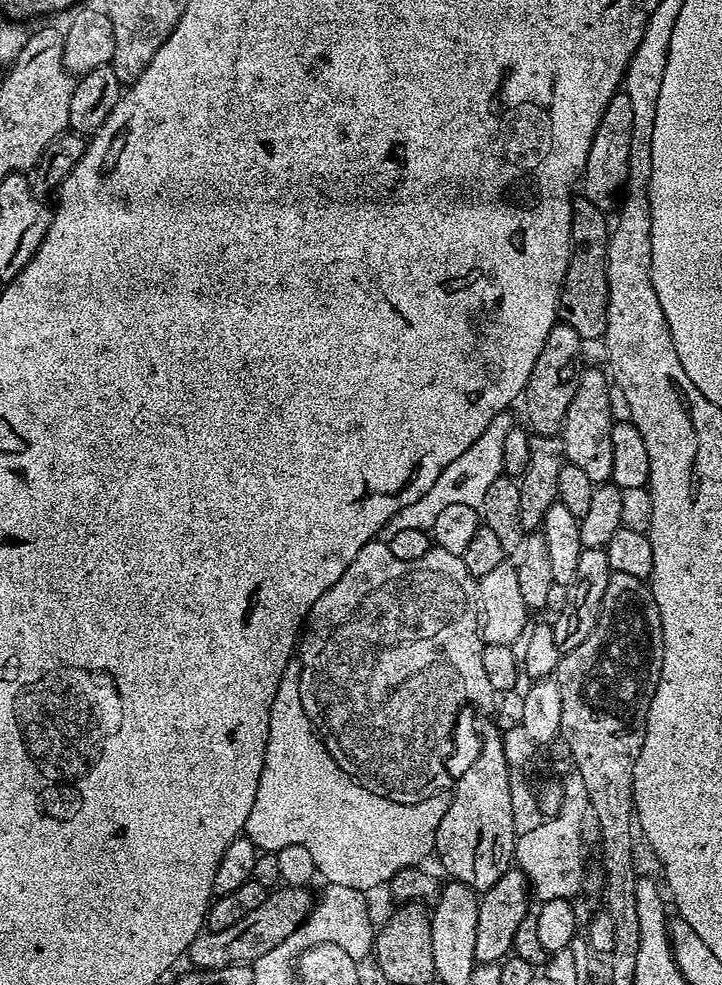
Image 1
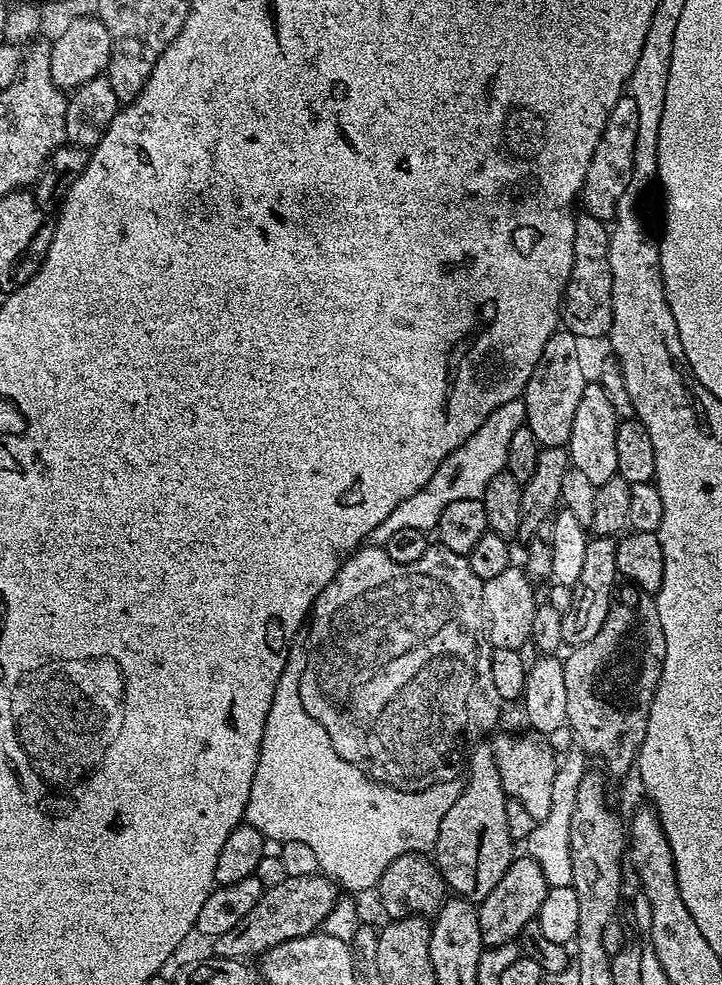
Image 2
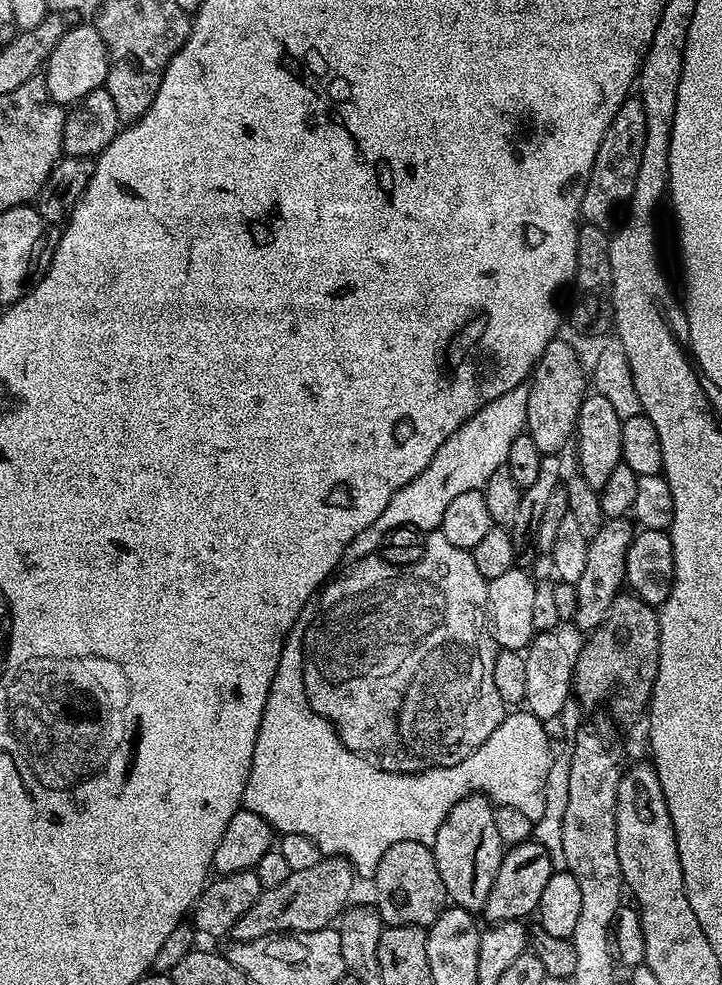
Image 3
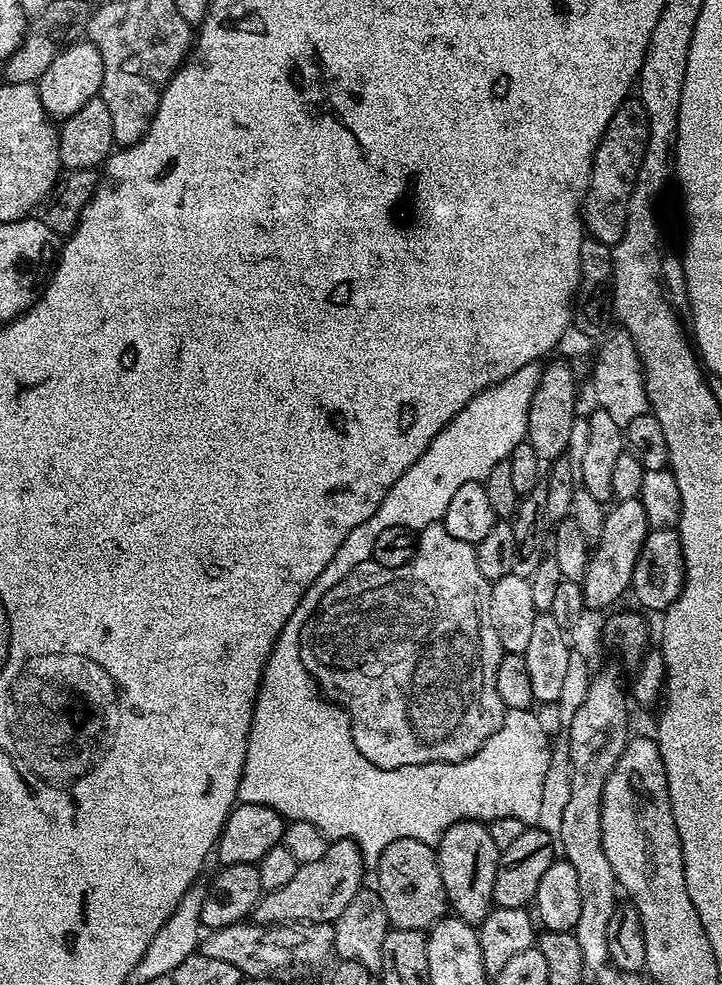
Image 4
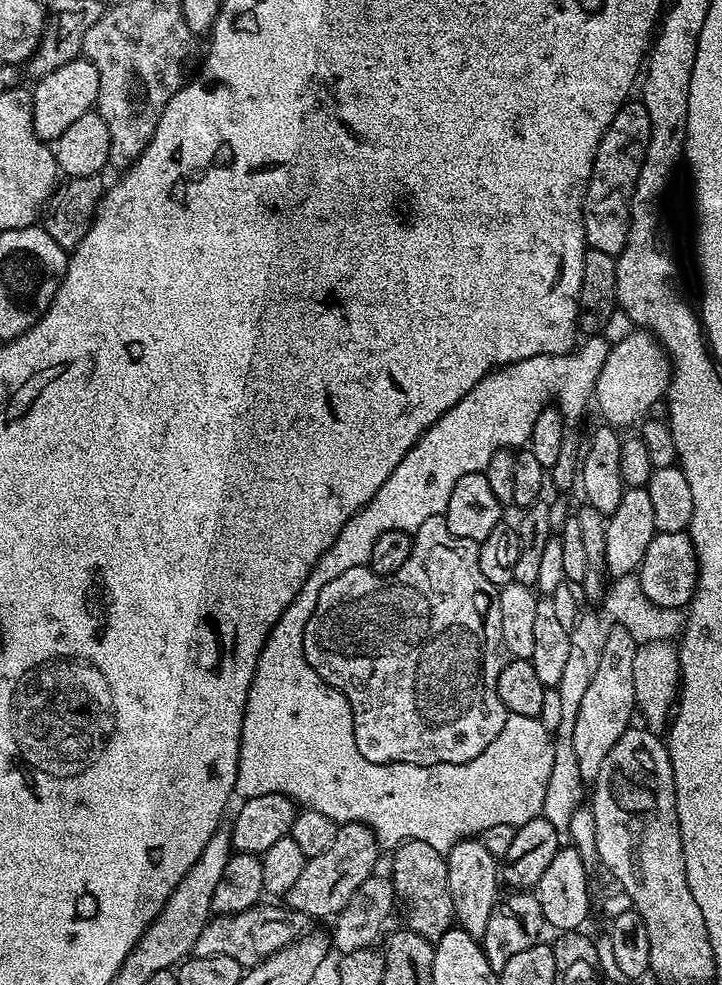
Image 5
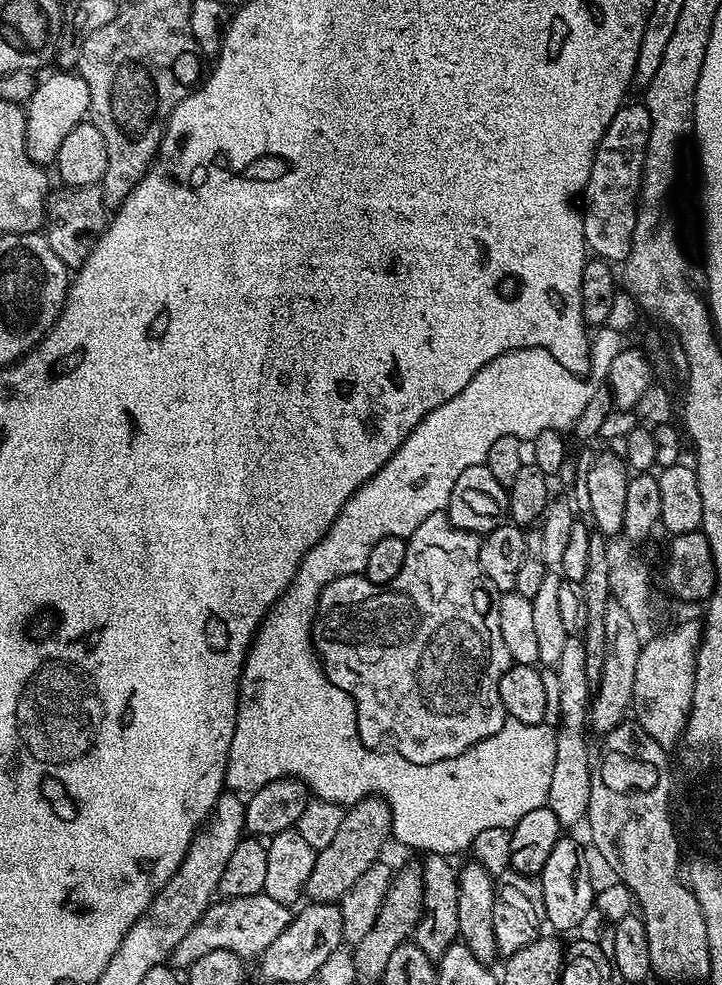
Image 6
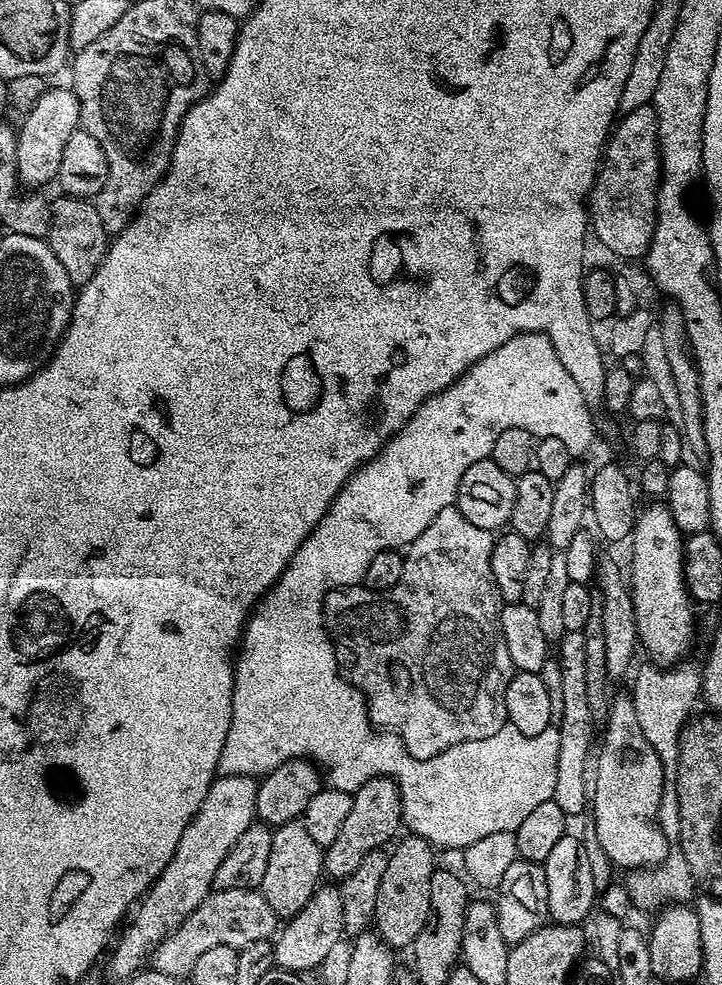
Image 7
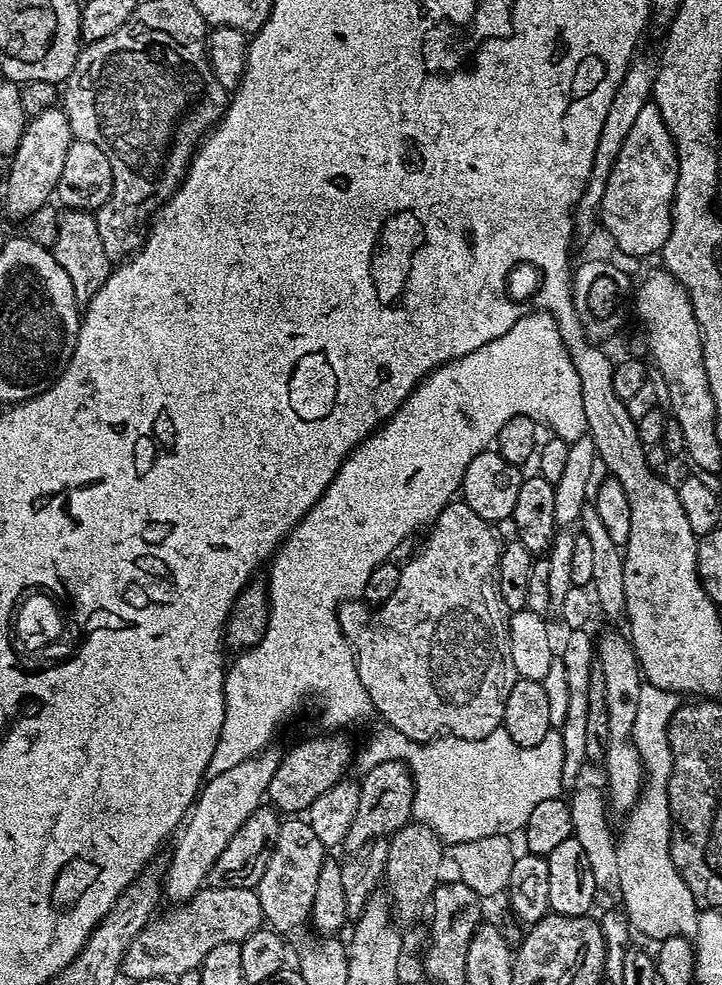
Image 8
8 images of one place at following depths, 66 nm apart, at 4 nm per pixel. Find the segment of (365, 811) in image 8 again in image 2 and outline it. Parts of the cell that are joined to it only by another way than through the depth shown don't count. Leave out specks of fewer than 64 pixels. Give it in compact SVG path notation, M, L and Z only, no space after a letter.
M323 874L314 876L286 876L273 888L265 888L262 898L251 908L246 918L241 918L226 934L211 941L212 952L227 960L258 958L274 946L299 936L308 936L323 925L338 899L336 881Z

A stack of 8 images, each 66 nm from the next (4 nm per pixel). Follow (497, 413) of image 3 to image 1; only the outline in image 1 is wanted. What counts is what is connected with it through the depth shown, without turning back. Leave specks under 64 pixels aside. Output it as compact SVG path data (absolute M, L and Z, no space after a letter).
M511 411L499 412L494 422L490 422L490 426L482 430L482 438L478 438L478 442L474 442L474 446L470 446L466 454L458 454L458 458L454 458L454 462L450 462L450 466L446 466L446 470L438 474L438 482L434 482L434 486L430 486L430 490L426 490L426 494L422 494L418 502L410 502L410 506L398 510L398 514L394 514L390 522L386 522L383 535L393 536L398 534L398 530L428 532L434 526L434 518L438 518L441 510L446 510L446 506L455 506L458 502L462 502L462 506L474 506L479 509L486 498L487 488L493 484L494 478L503 473L502 450L506 446L506 434L510 434L514 427L512 415Z

